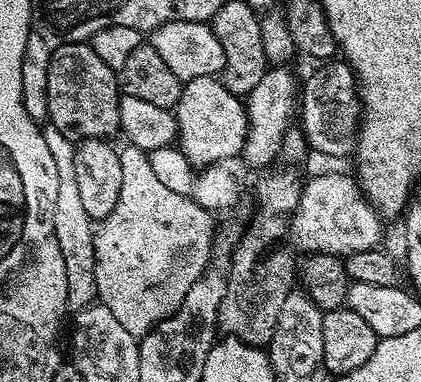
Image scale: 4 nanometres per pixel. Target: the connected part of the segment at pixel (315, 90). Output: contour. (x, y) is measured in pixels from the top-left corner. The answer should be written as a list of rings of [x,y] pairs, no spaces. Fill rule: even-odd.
[[[330,60],[316,69],[300,88],[298,122],[313,153],[330,158],[340,158],[353,153],[356,131],[359,130],[362,113],[356,75],[343,60]]]

